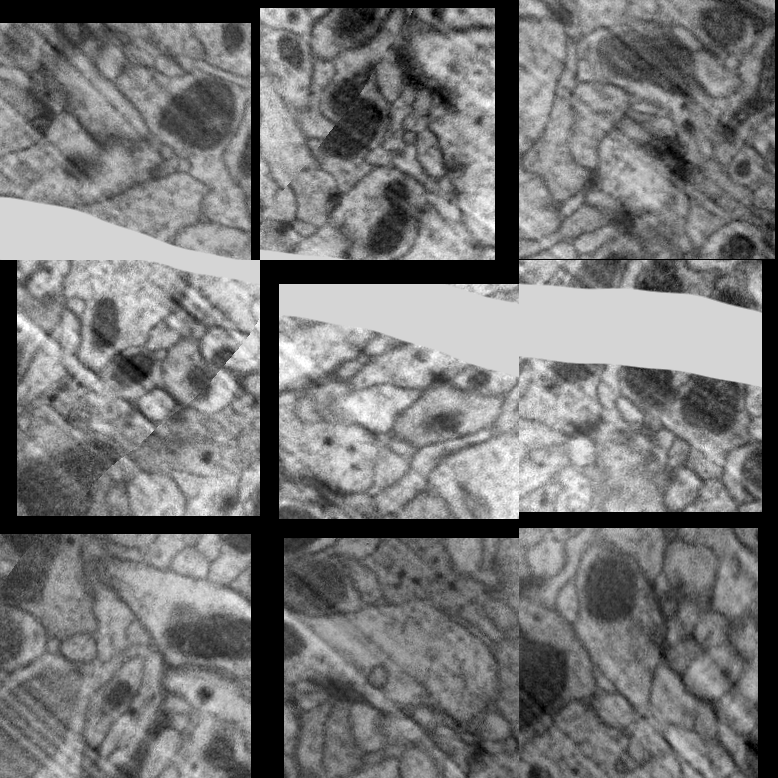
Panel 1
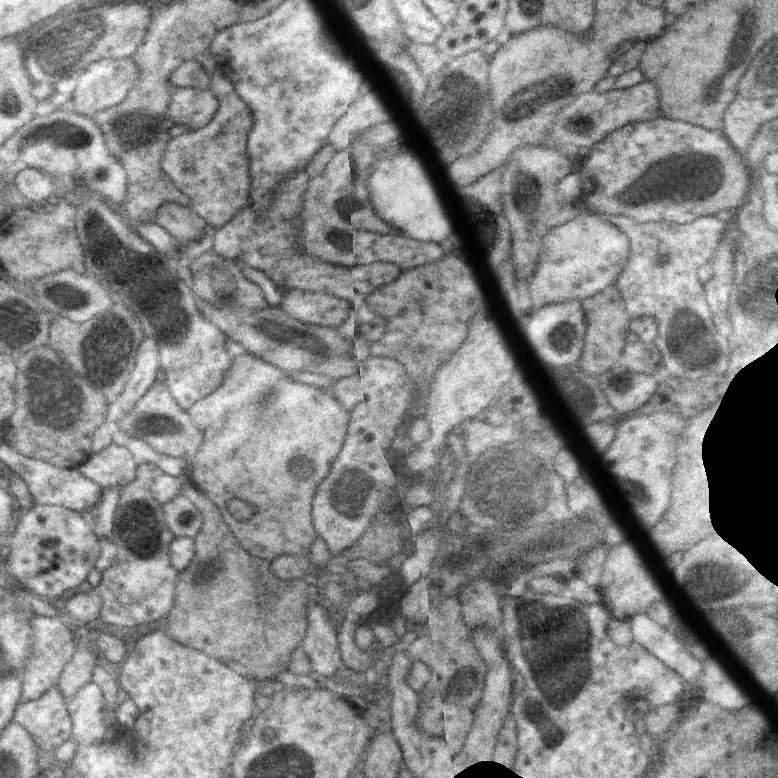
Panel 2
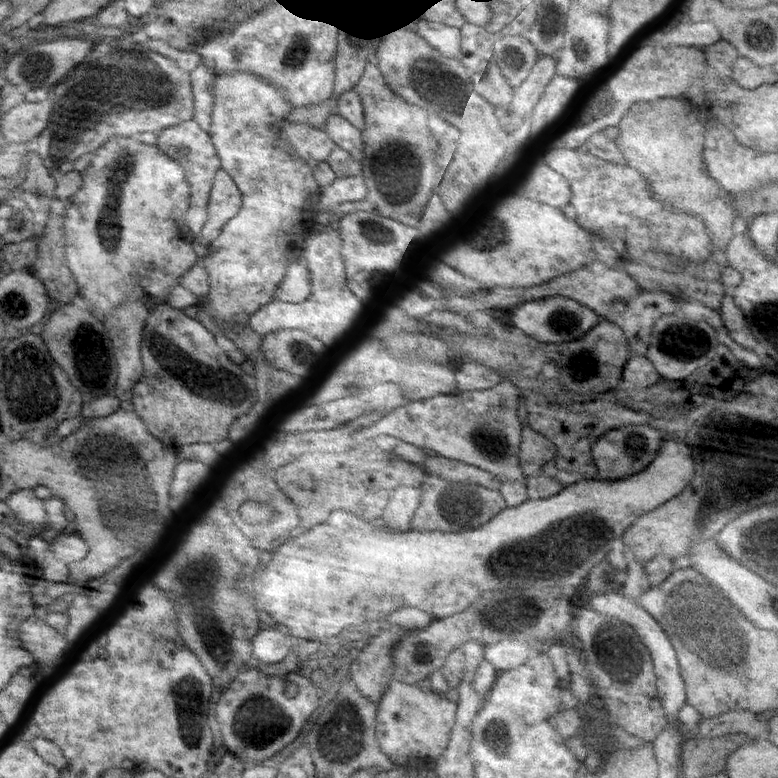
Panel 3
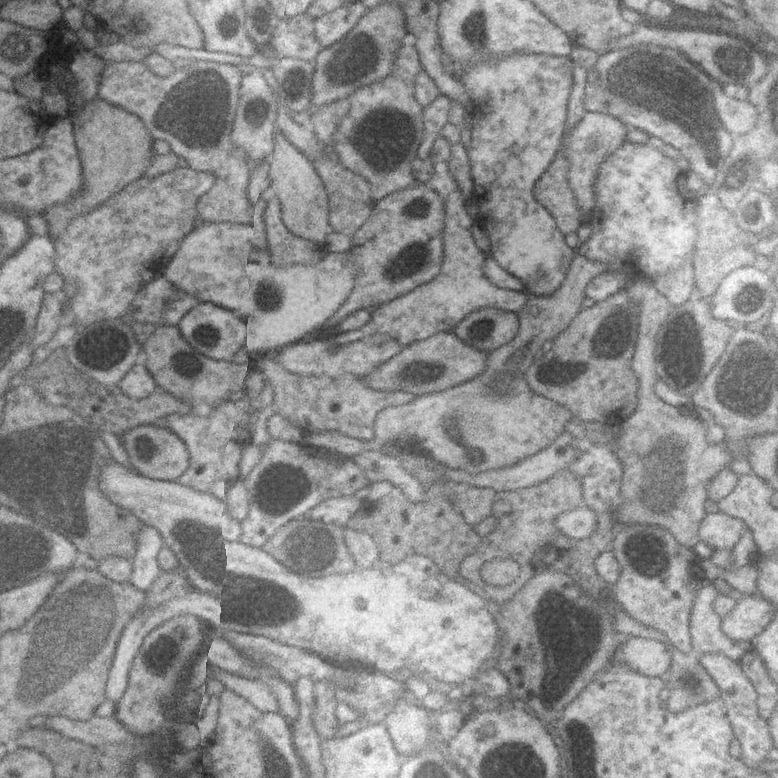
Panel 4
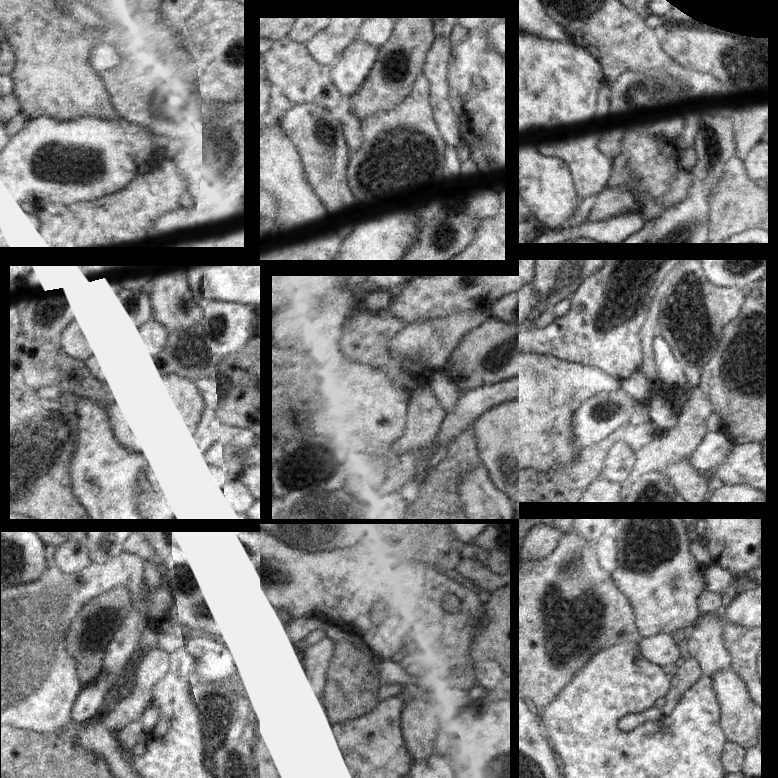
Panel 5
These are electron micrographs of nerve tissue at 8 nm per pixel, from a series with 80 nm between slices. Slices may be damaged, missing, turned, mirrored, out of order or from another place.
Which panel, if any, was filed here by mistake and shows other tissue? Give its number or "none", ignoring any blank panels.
none

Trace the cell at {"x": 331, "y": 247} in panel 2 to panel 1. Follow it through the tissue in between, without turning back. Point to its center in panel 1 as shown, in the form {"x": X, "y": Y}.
{"x": 380, "y": 216}

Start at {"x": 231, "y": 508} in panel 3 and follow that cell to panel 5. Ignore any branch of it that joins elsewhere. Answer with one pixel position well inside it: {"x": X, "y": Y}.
{"x": 519, "y": 496}

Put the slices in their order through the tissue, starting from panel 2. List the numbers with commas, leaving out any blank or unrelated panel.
2, 5, 1, 4, 3

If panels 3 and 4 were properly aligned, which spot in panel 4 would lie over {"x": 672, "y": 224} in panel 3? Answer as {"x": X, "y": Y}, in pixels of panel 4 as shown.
{"x": 105, "y": 234}

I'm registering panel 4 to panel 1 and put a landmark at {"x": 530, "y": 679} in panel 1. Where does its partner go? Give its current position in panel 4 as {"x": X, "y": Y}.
{"x": 568, "y": 636}

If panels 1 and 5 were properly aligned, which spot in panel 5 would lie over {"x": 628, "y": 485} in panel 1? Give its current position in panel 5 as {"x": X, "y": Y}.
{"x": 670, "y": 448}

